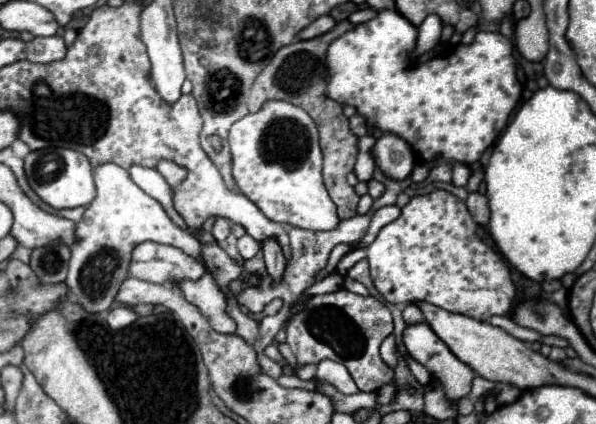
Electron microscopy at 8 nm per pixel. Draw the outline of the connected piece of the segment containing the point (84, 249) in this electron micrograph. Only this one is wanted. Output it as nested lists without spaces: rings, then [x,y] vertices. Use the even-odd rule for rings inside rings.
[[[103,163],[93,169],[93,177],[97,185],[97,197],[77,223],[79,241],[71,247],[69,275],[65,283],[85,311],[99,313],[113,305],[113,297],[117,295],[121,281],[127,277],[129,253],[133,251],[133,245],[139,245],[141,241],[157,241],[165,245],[177,245],[179,249],[185,249],[185,253],[201,257],[201,243],[197,237],[177,227],[161,203],[133,183],[127,169],[115,163]]]

